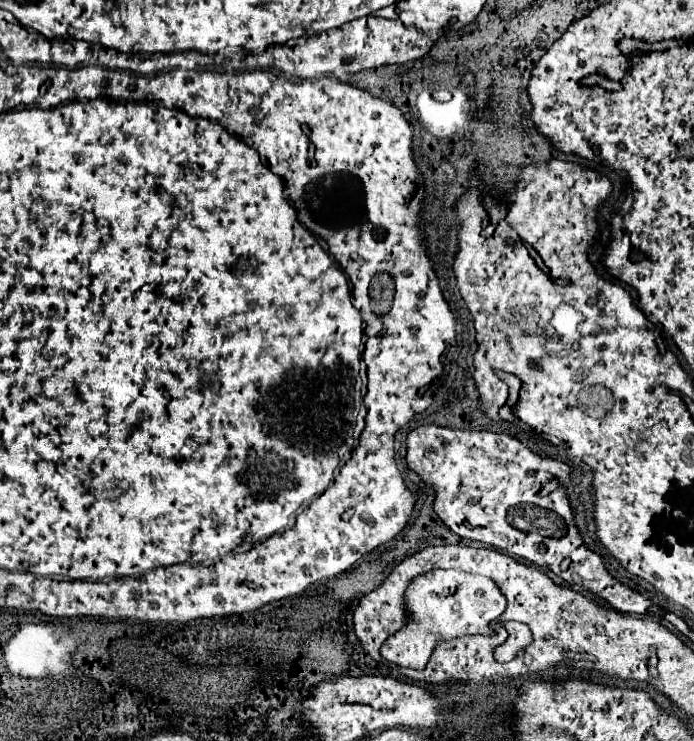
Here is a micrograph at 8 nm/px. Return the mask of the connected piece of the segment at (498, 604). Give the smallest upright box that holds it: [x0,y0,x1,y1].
[380,569,506,671]

